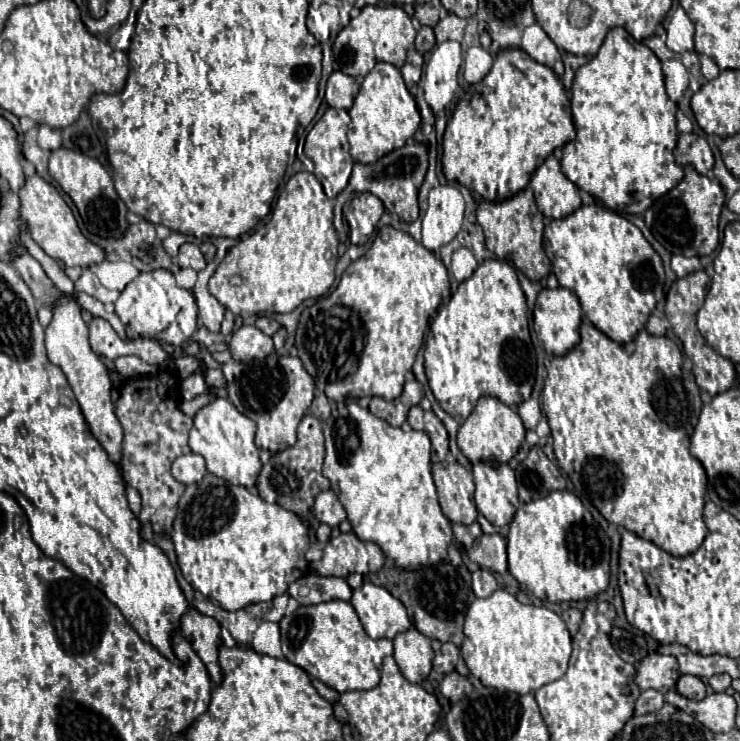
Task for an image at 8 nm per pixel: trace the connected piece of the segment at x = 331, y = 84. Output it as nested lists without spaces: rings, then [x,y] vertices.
[[[332,72],[328,78],[328,84],[326,84],[326,102],[332,108],[350,110],[358,90],[360,90],[360,86],[352,76],[348,76],[344,72]]]

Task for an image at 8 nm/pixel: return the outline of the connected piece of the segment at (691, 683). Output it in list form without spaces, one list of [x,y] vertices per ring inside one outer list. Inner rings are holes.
[[[684,674],[684,676],[678,678],[676,690],[678,690],[682,696],[690,698],[690,700],[702,700],[702,698],[706,696],[706,686],[704,686],[704,682],[702,682],[700,678],[688,676],[688,674]]]

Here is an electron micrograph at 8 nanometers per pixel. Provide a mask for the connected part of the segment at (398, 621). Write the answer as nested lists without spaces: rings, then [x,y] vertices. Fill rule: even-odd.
[[[364,582],[360,588],[356,588],[350,602],[372,640],[394,640],[396,634],[412,628],[404,604],[386,588],[374,586],[372,582]]]

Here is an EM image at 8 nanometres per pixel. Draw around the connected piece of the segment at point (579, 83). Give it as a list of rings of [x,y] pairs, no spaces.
[[[612,28],[598,54],[576,70],[570,108],[576,140],[564,146],[560,160],[562,172],[572,184],[598,198],[606,208],[620,214],[642,214],[654,200],[664,196],[684,178],[682,166],[678,166],[672,156],[678,140],[676,104],[666,96],[660,60],[642,42],[632,40],[624,28]]]

